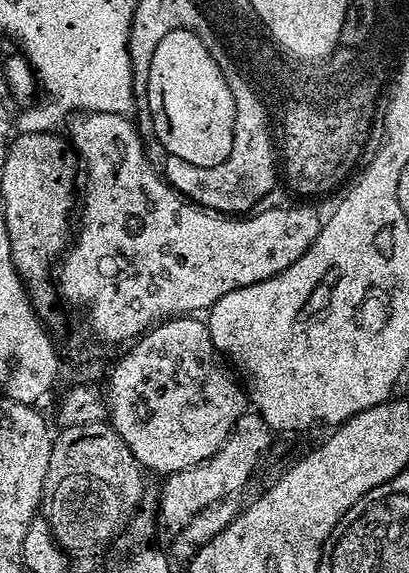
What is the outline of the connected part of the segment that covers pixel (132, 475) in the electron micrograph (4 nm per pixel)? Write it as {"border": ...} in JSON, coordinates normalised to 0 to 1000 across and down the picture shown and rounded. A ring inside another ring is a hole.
{"border":[[[240,733],[208,736],[203,743],[169,743],[152,749],[125,770],[120,820],[110,827],[105,843],[110,871],[100,880],[100,894],[112,901],[134,942],[154,955],[154,962],[166,967],[222,963],[230,956],[267,948],[298,921],[303,927],[320,902],[342,885],[340,871],[350,866],[350,829],[355,829],[352,818],[269,736]]]}

